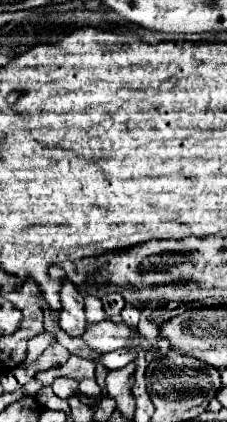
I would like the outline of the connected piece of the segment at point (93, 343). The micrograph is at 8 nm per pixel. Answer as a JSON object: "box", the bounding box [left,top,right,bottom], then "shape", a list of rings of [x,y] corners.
{"box":[80,319,146,353],"shape":[[[104,319],[100,323],[92,323],[86,327],[86,331],[80,337],[90,349],[98,351],[98,353],[110,353],[116,349],[126,347],[128,343],[134,343],[134,339],[138,339],[138,345],[146,347],[146,341],[138,335],[136,329],[130,329],[126,323],[112,323],[110,319]]]}

